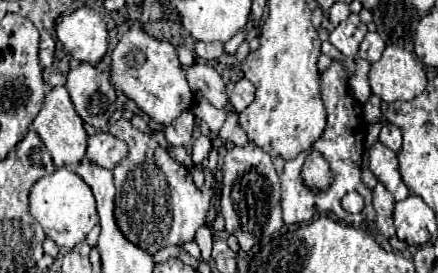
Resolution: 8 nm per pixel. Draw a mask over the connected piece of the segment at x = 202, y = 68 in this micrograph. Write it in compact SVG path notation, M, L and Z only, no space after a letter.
M194 64L186 68L186 78L188 78L190 88L198 96L204 96L214 108L224 108L228 104L224 80L220 78L220 74L214 68L206 64Z

